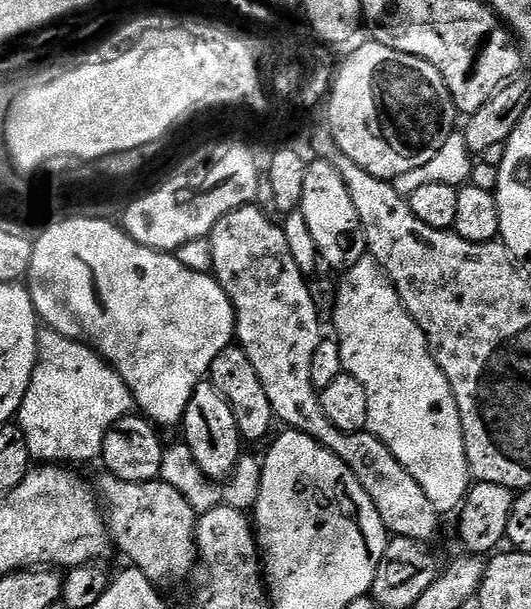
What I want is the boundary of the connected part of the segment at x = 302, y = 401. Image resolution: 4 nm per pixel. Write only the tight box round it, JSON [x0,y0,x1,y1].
[212,206,442,545]

